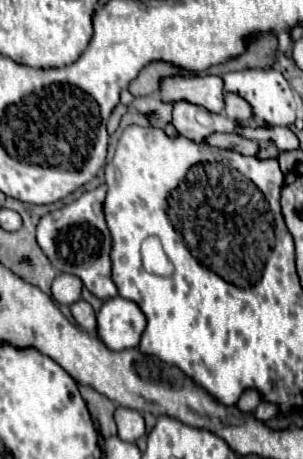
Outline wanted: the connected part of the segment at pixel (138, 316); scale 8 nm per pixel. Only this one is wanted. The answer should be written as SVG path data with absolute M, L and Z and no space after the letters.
M113 297L97 313L97 335L113 351L133 349L139 345L147 319L137 303Z

